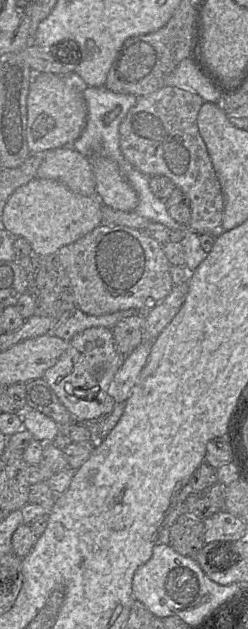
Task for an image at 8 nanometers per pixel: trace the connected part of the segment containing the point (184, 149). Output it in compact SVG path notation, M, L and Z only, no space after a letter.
M163 86L154 93L138 97L119 126L120 148L125 159L142 174L148 177L163 175L172 180L190 199L190 230L197 234L211 234L216 239L225 232L221 227L224 195L206 144L198 130L197 116L203 103L204 100L195 92L176 86Z

